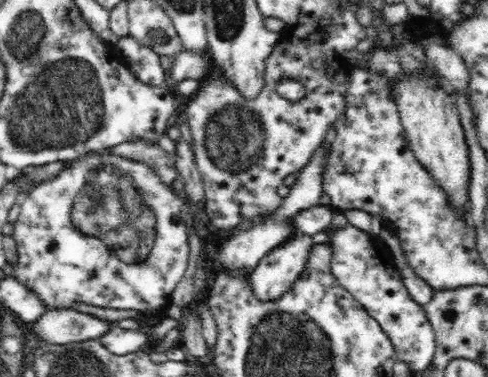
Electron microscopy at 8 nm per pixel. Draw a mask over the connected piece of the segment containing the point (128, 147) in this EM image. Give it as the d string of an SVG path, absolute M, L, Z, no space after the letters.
M135 140L119 144L107 149L111 154L123 156L123 158L143 162L162 179L163 183L178 184L179 172L176 168L174 156L162 150L157 142L149 143L147 140Z

